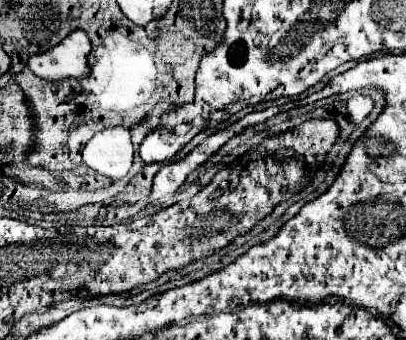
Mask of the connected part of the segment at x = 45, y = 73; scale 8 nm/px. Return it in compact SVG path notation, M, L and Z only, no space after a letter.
M74 29L62 43L42 55L30 55L28 67L42 79L60 81L64 77L86 77L90 39L82 29Z

